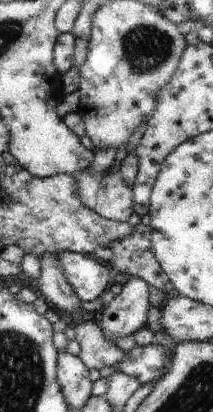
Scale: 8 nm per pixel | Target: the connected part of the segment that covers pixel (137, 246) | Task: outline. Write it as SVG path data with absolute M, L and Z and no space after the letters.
M137 224L130 236L124 236L124 240L116 240L112 244L110 248L112 258L109 263L119 273L129 277L140 276L164 293L170 292L175 287L156 259L151 233L150 225Z

